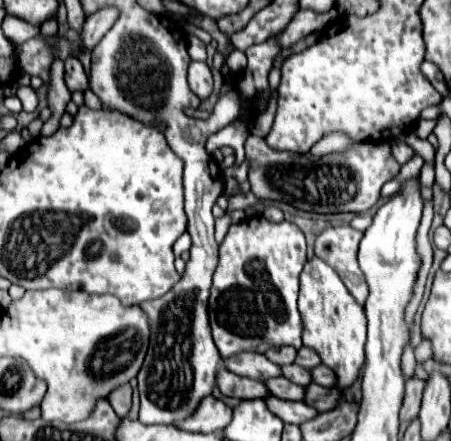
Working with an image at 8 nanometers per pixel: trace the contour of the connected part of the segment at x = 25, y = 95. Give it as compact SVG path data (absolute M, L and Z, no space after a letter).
M20 87L16 95L18 95L18 99L22 101L22 107L24 107L24 111L26 111L26 113L30 113L30 111L34 111L34 109L36 109L38 99L36 99L36 93L34 93L34 89L32 89L32 87Z

